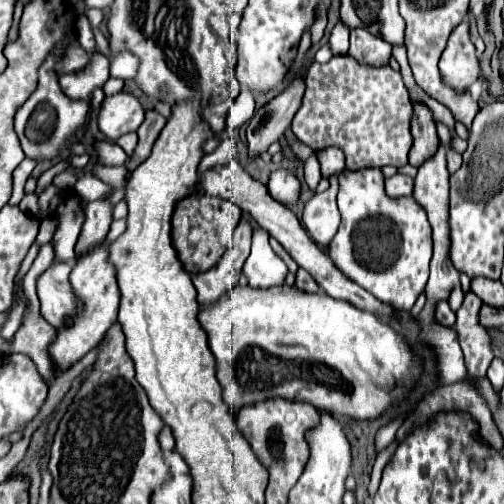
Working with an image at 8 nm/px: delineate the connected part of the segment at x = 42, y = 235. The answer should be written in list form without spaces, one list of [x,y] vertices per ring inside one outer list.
[[[47,216],[45,220],[41,220],[41,226],[39,226],[39,234],[35,238],[35,244],[47,244],[55,232],[55,226],[57,226],[57,220],[55,216]]]

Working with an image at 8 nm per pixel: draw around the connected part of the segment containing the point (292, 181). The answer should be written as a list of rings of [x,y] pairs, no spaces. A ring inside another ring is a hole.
[[[279,168],[271,174],[269,178],[269,184],[267,184],[267,190],[271,194],[273,200],[277,200],[279,204],[283,206],[293,206],[297,204],[299,200],[299,192],[301,192],[301,182],[299,178],[295,176],[293,170],[285,170],[285,168]]]

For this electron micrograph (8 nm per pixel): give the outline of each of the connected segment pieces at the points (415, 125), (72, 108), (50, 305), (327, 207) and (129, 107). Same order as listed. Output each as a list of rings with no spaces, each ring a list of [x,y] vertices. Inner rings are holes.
[[[413,102],[413,120],[411,120],[413,148],[409,152],[409,164],[421,166],[439,146],[433,112],[423,102]]]
[[[47,62],[39,70],[39,86],[35,94],[31,94],[29,102],[23,104],[23,108],[15,114],[15,132],[19,136],[21,148],[27,158],[43,162],[43,160],[55,160],[63,156],[63,150],[67,142],[79,132],[79,128],[87,120],[91,98],[87,100],[71,100],[59,86],[55,68]]]
[[[71,262],[63,266],[51,264],[37,280],[37,294],[41,300],[41,316],[55,328],[69,328],[83,312],[81,300],[75,296],[69,282]]]
[[[337,176],[329,178],[331,186],[323,194],[313,194],[313,198],[307,202],[305,212],[303,212],[303,224],[309,232],[309,236],[321,244],[323,248],[329,250],[331,240],[337,234],[341,216],[337,210]]]
[[[119,92],[103,100],[97,122],[99,122],[99,130],[107,138],[119,140],[129,132],[137,132],[143,118],[145,118],[145,110],[139,104],[139,100],[133,94]]]

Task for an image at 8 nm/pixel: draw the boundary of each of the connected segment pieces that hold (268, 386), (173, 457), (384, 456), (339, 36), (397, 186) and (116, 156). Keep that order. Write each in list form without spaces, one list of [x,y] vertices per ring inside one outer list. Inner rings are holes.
[[[235,286],[221,300],[199,312],[199,322],[209,336],[209,348],[217,360],[217,378],[223,386],[225,402],[237,412],[245,402],[263,402],[275,394],[311,402],[319,410],[329,410],[355,420],[375,420],[391,406],[401,404],[423,374],[423,360],[407,344],[405,336],[389,324],[331,296],[307,294],[295,286],[275,286],[251,290]]]
[[[176,449],[164,453],[164,458],[168,463],[170,470],[173,474],[181,474],[181,472],[189,472],[189,466],[183,462],[183,458],[179,456]]]
[[[392,442],[384,450],[382,450],[376,457],[374,465],[372,467],[370,484],[368,488],[368,493],[371,498],[374,497],[377,488],[379,487],[383,468],[387,465],[394,452],[398,447],[398,443]]]
[[[337,22],[333,32],[331,32],[331,38],[329,38],[329,44],[333,48],[333,54],[339,56],[339,54],[347,54],[349,50],[349,28],[343,26],[345,22]]]
[[[395,174],[393,178],[387,178],[387,194],[391,198],[401,198],[401,196],[411,196],[413,194],[413,178],[405,174]]]
[[[101,142],[97,144],[97,152],[99,152],[99,162],[103,162],[105,166],[125,166],[127,164],[127,154],[117,144]]]

